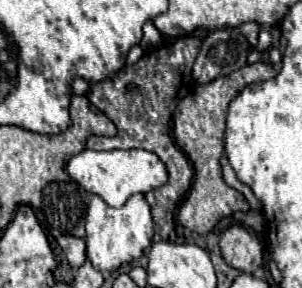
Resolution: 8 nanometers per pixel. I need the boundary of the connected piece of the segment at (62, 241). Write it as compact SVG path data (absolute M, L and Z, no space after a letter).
M60 236L58 244L64 250L64 254L66 254L66 258L68 258L68 262L70 262L70 266L74 270L84 264L84 260L86 260L86 242L82 238Z

